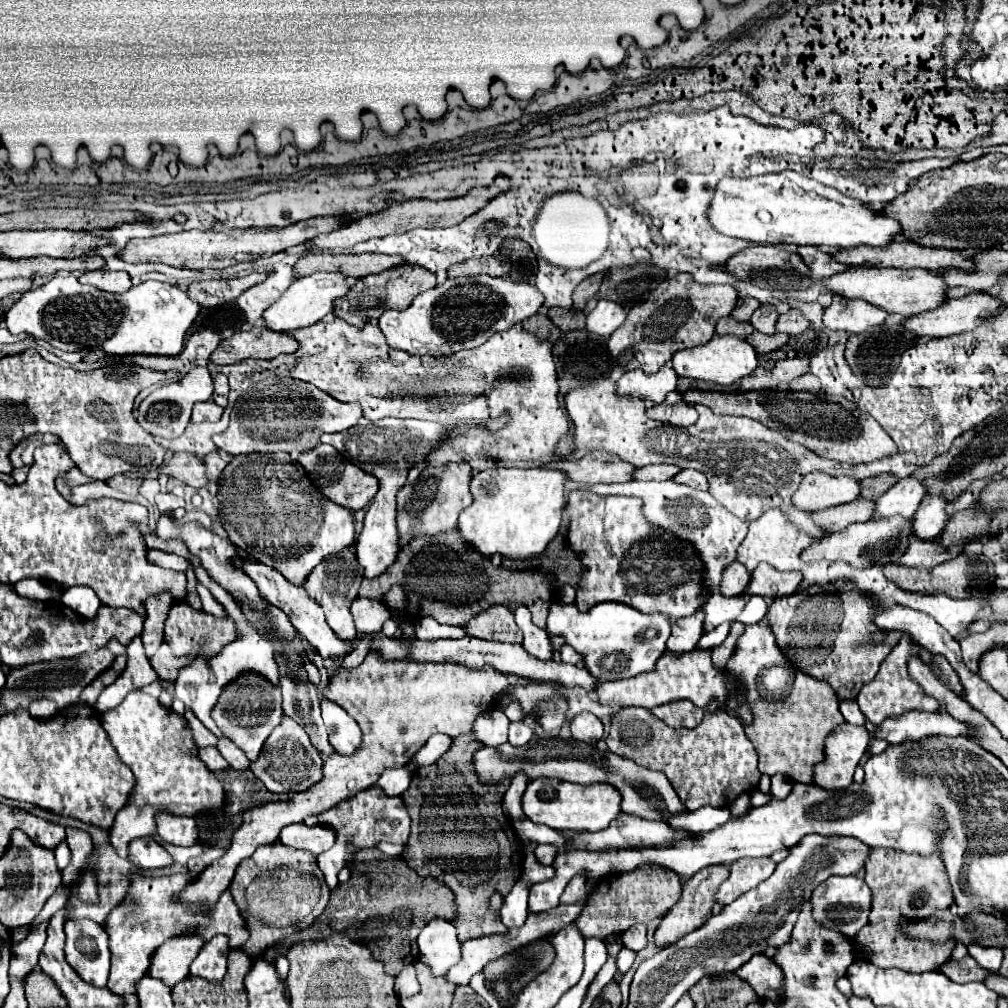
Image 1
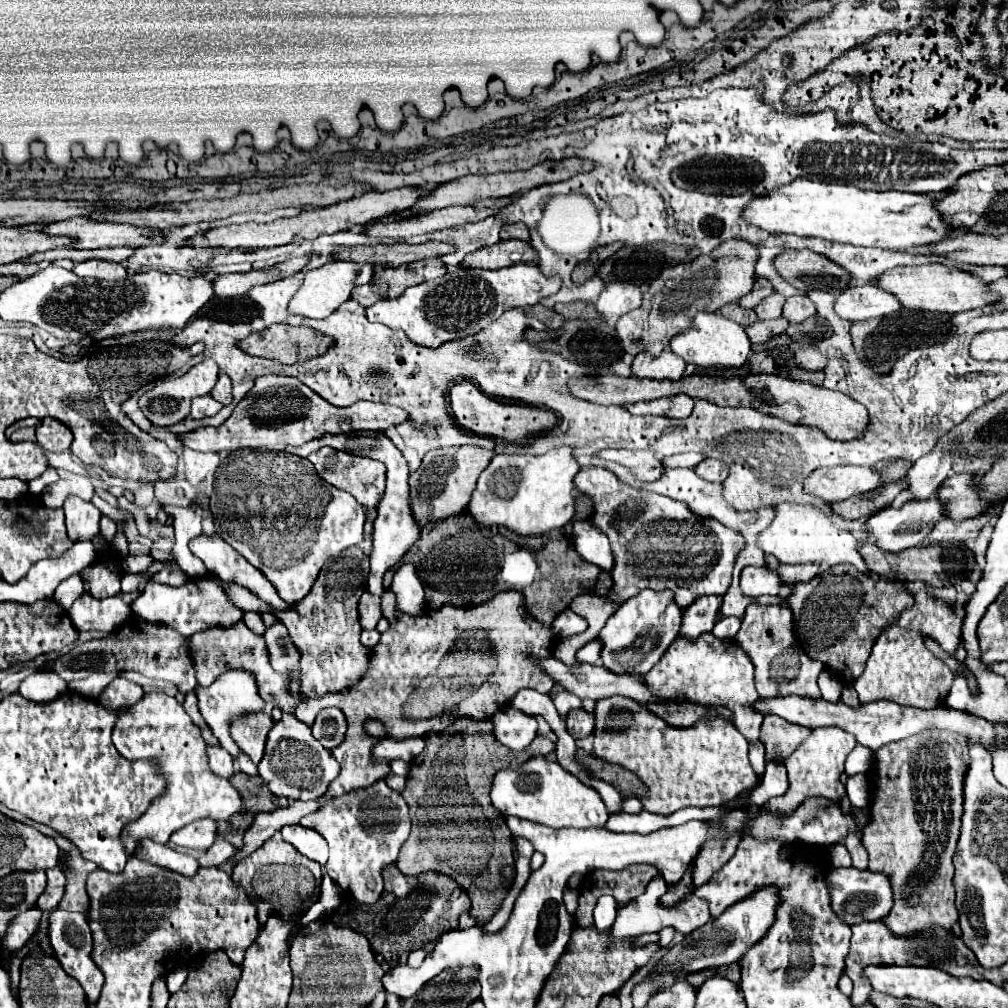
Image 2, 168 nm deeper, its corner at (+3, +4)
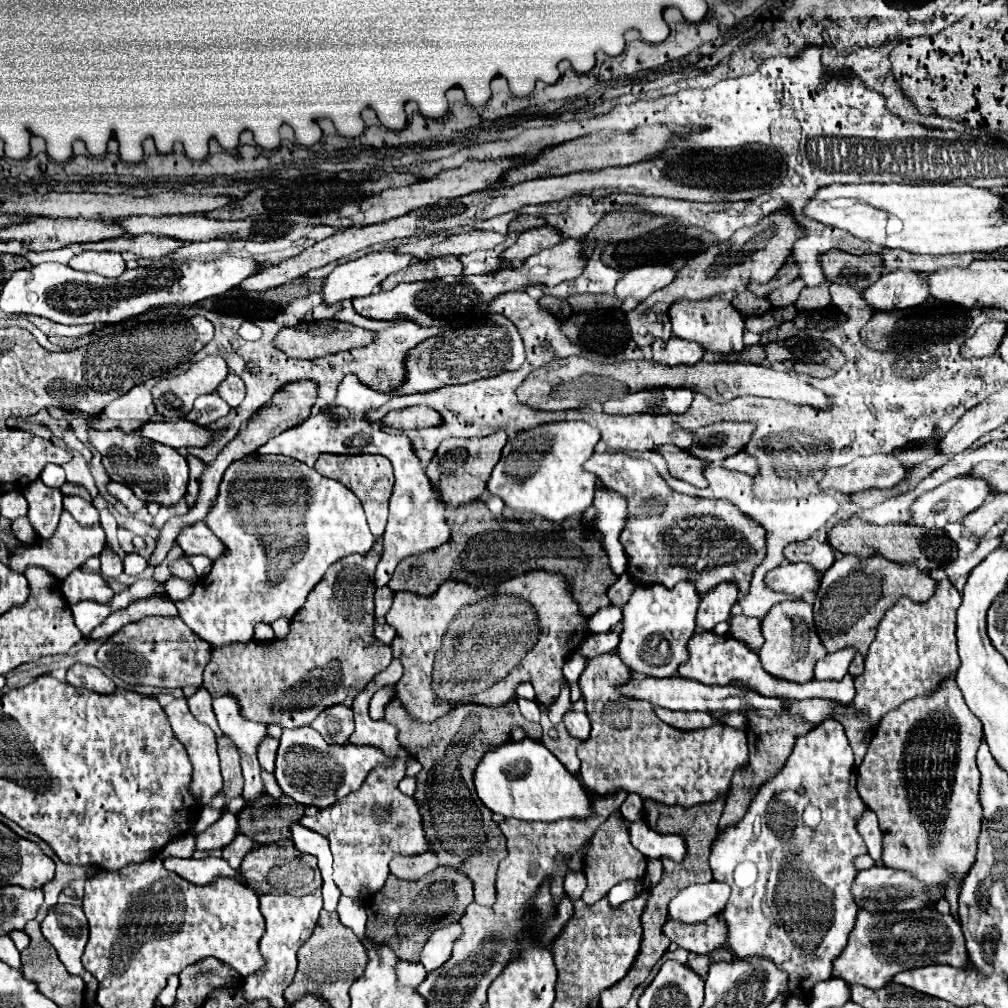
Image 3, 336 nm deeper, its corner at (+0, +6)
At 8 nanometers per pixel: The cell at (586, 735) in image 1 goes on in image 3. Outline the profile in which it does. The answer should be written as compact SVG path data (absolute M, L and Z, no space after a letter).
M567 712L565 718L563 718L563 724L567 728L567 732L573 736L573 738L579 738L579 740L587 740L589 738L589 732L591 732L591 724L589 724L589 718L585 712Z

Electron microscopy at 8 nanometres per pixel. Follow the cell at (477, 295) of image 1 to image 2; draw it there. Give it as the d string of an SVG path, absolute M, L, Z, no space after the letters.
M516 264L502 270L470 270L460 268L458 272L442 278L408 288L400 298L380 300L366 308L370 322L380 322L392 330L402 330L414 344L438 348L446 342L472 336L510 308L536 306L546 296L558 292L558 278L544 278L536 264Z

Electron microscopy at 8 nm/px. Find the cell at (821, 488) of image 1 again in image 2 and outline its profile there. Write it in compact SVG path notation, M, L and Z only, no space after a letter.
M838 466L838 468L814 470L804 480L804 492L822 498L828 504L848 500L858 494L866 494L870 490L876 490L878 486L880 486L880 474L864 466Z

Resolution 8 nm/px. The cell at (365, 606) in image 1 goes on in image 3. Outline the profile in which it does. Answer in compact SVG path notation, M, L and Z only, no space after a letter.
M383 586L383 588L375 590L375 616L377 618L383 618L389 612L389 608L393 604L393 596L395 594L389 586Z

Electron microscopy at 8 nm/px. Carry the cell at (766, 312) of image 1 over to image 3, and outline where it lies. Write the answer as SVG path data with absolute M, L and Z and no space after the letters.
M797 278L797 280L793 280L791 284L773 290L773 292L769 294L771 306L773 306L773 308L785 308L785 306L795 304L795 300L797 300L797 296L799 296L799 292L801 292L803 288L805 288L805 282Z

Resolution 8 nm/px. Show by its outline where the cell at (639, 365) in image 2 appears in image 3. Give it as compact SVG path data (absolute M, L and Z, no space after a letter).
M671 336L669 340L655 340L653 342L653 360L677 366L677 364L697 364L703 358L705 350L701 344L693 344L689 340L681 340Z

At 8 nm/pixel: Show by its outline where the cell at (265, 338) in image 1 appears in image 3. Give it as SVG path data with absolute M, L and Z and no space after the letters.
M325 322L299 324L295 328L283 328L275 338L275 346L281 348L285 354L307 360L359 348L371 342L371 330L363 330L345 322L331 324L329 328L325 326Z

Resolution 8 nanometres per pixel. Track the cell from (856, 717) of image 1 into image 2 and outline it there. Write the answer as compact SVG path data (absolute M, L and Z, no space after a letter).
M824 670L818 678L818 684L820 684L820 692L822 692L822 698L830 700L830 702L840 702L840 692L842 692L842 682L836 680L828 670Z

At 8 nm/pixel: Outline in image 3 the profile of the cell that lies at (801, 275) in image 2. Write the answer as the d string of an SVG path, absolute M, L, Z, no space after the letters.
M831 250L821 256L821 266L825 278L837 284L849 284L853 288L869 288L883 274L881 254L861 254L853 256L841 250Z

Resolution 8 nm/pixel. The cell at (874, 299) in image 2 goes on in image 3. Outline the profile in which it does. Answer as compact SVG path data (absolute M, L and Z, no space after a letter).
M891 270L869 286L863 296L877 310L905 310L929 298L929 284L927 276L917 270Z

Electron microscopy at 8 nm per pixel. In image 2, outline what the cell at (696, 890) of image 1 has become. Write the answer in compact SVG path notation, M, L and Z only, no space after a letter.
M732 836L728 840L710 840L698 854L692 866L692 888L706 884L722 866L728 862L728 858L734 856L734 850L740 842L740 836Z

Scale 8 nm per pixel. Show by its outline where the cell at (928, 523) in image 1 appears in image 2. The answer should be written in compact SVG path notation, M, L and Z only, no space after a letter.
M954 474L946 478L946 482L938 488L938 498L946 502L946 516L954 518L954 522L974 518L986 508L976 486L972 486L972 474Z

